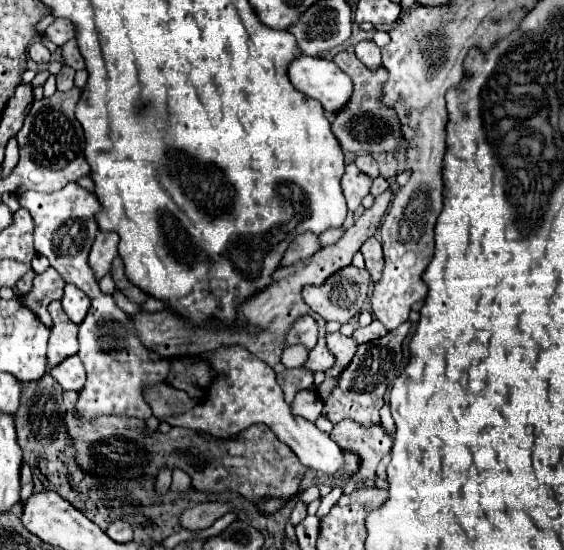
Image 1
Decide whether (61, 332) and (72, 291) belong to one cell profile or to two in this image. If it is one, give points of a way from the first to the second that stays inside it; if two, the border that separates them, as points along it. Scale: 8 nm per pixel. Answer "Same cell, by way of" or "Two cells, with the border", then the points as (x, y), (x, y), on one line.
Two cells, with the border (60, 300), (63, 310), (71, 319), (71, 322), (74, 322), (78, 325)

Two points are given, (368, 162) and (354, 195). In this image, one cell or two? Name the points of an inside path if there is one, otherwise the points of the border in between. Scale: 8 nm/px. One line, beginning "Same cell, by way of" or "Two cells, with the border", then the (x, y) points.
Two cells, with the border (352, 161), (357, 165), (357, 168), (359, 168), (361, 172), (368, 174), (369, 176), (371, 176), (371, 178), (374, 179)

